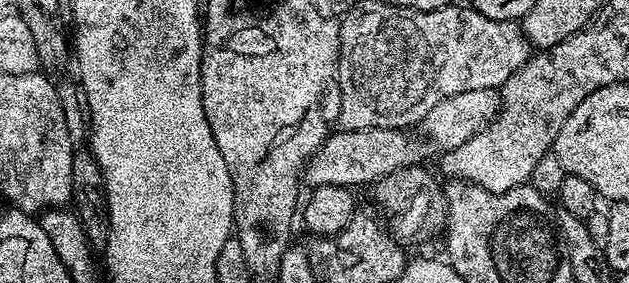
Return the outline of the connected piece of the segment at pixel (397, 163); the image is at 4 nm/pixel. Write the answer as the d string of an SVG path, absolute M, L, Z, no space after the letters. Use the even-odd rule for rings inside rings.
M371 128L370 130L343 130L337 134L330 133L325 143L313 153L313 159L306 166L304 181L310 187L315 186L357 186L368 187L383 176L408 166L424 163L426 143L412 138L412 133L400 130L384 130Z

